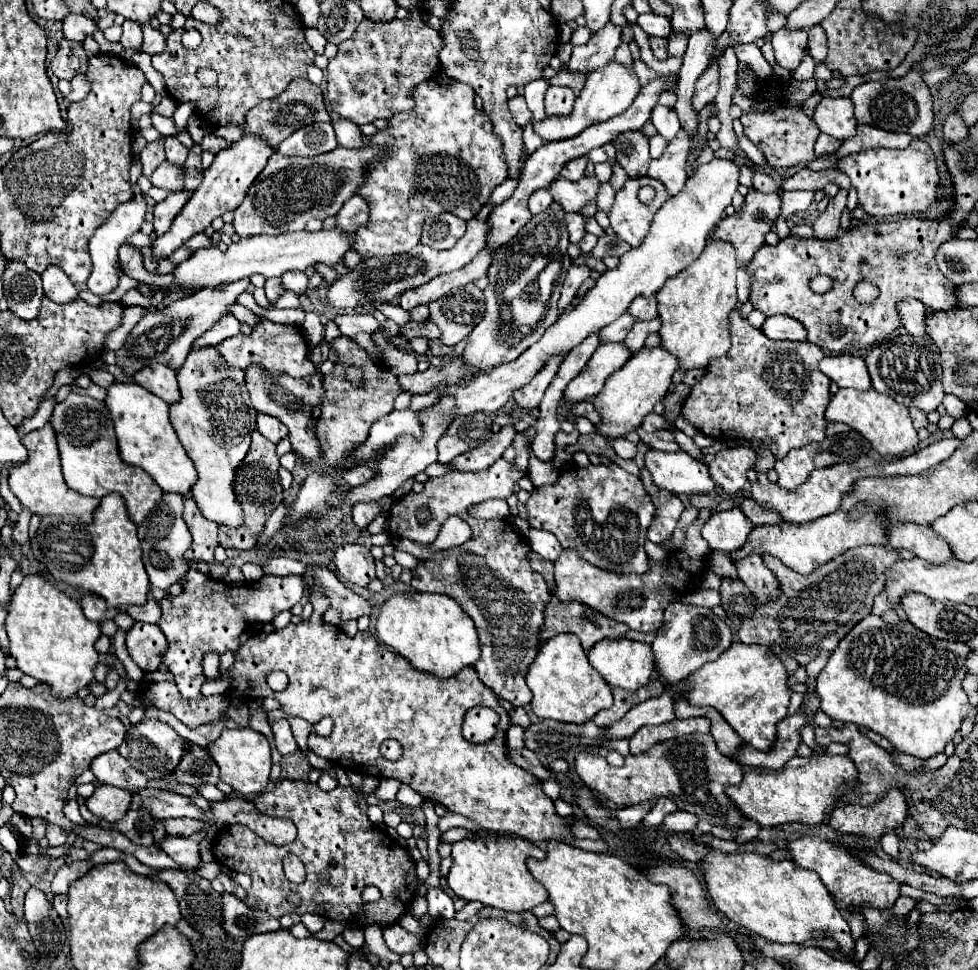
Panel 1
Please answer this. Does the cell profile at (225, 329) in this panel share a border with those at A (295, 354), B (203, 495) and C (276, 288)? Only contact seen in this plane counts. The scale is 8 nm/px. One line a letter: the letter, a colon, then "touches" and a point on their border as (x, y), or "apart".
A: touches (228, 338)
B: touches (205, 345)
C: apart

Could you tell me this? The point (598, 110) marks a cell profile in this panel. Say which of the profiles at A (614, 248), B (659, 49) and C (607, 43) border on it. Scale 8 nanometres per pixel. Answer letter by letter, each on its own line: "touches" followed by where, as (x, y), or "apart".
A: apart
B: apart
C: touches (600, 67)

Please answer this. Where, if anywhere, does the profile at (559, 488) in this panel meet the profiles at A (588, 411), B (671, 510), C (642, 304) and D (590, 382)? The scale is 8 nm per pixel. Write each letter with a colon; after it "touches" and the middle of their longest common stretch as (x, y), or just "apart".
A: apart
B: touches (651, 502)
C: apart
D: apart

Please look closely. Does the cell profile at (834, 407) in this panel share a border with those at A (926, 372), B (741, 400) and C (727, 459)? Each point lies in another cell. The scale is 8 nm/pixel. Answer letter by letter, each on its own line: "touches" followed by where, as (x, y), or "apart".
A: touches (890, 396)
B: touches (825, 409)
C: apart

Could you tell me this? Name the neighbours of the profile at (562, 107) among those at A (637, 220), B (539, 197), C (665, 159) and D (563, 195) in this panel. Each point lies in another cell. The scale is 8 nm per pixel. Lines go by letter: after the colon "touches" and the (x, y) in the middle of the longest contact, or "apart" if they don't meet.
A: apart
B: apart
C: apart
D: apart

